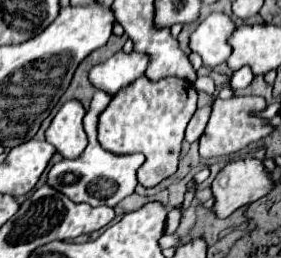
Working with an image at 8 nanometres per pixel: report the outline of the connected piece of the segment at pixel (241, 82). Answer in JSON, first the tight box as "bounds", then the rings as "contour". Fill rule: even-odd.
{"bounds":[231,67,253,91],"contour":[[[241,67],[241,69],[237,69],[235,73],[233,73],[233,77],[231,77],[231,87],[235,89],[235,91],[239,91],[239,89],[245,89],[251,81],[253,81],[253,71],[249,69],[249,67]]]}

